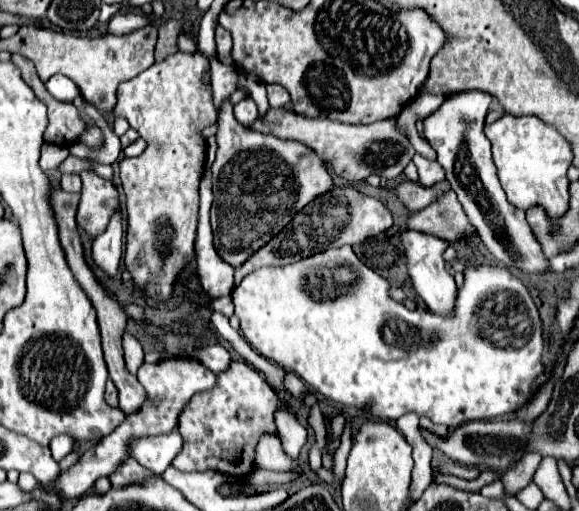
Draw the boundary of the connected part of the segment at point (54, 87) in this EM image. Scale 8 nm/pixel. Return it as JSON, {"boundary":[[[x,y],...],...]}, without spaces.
{"boundary":[[[57,74],[51,77],[46,83],[47,91],[56,99],[72,102],[80,94],[76,84],[66,76]]]}

